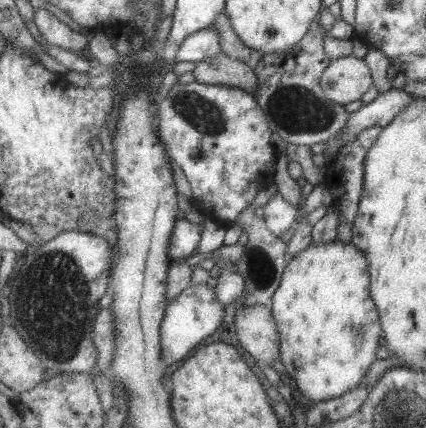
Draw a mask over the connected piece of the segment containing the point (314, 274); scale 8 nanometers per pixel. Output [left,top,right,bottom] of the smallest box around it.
[271,241,382,400]

